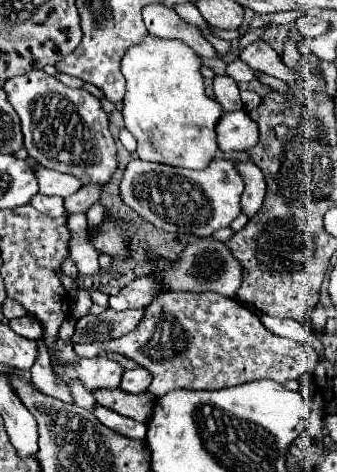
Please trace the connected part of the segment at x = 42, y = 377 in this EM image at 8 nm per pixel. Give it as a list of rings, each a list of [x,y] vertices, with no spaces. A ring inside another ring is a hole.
[[[41,348],[41,354],[37,360],[39,362],[35,362],[31,368],[33,386],[51,398],[57,398],[61,402],[71,402],[73,398],[69,394],[69,388],[65,382],[59,382],[59,378],[55,378],[55,374],[51,370],[51,360],[49,360],[49,354],[45,348]]]

